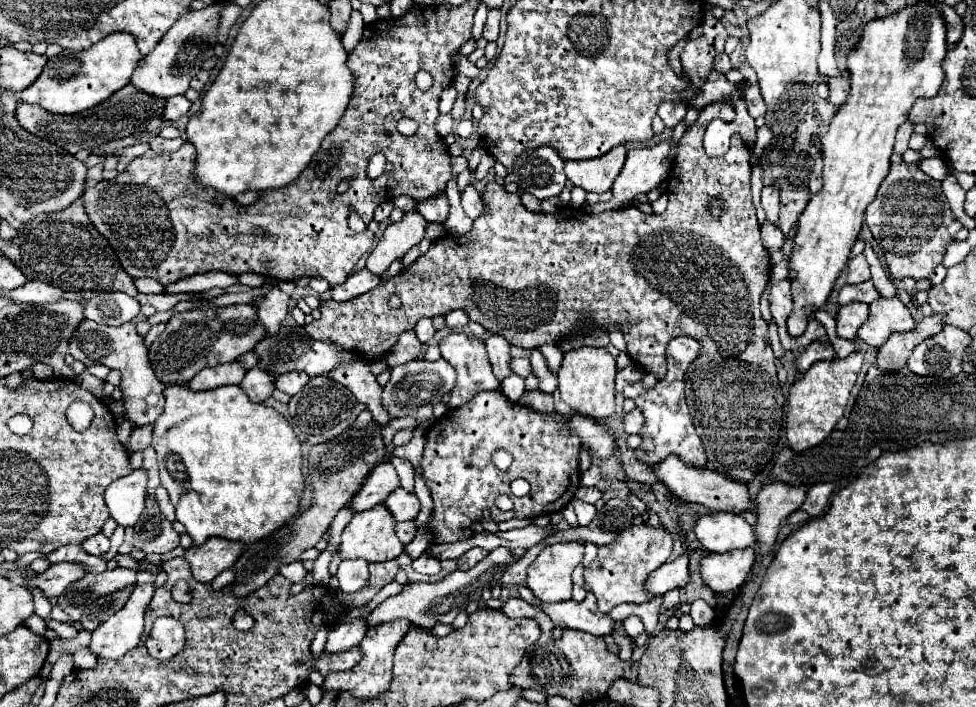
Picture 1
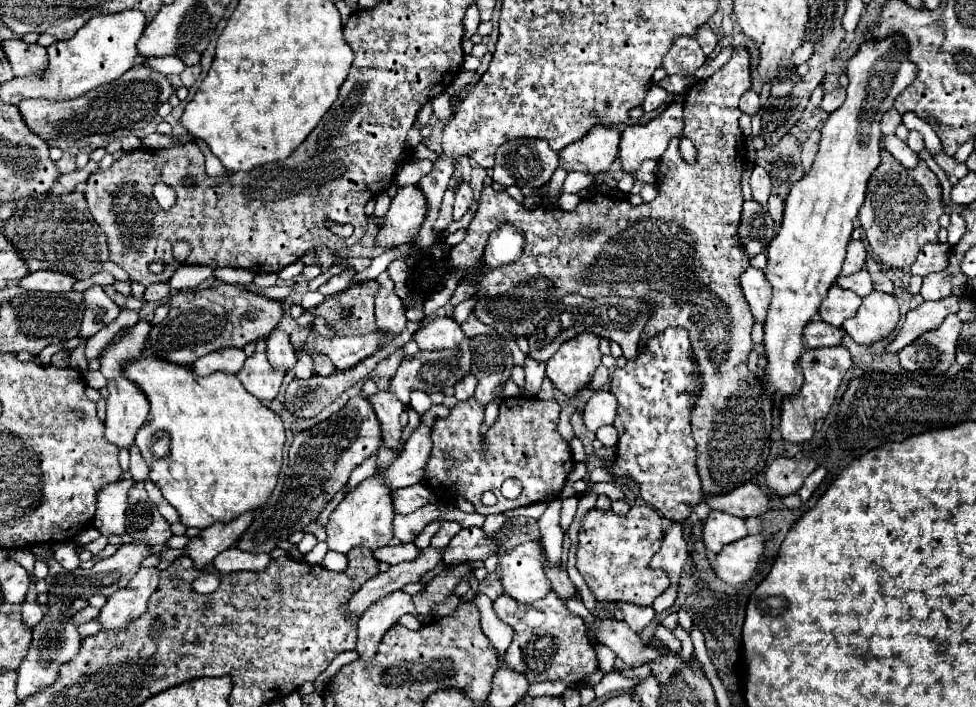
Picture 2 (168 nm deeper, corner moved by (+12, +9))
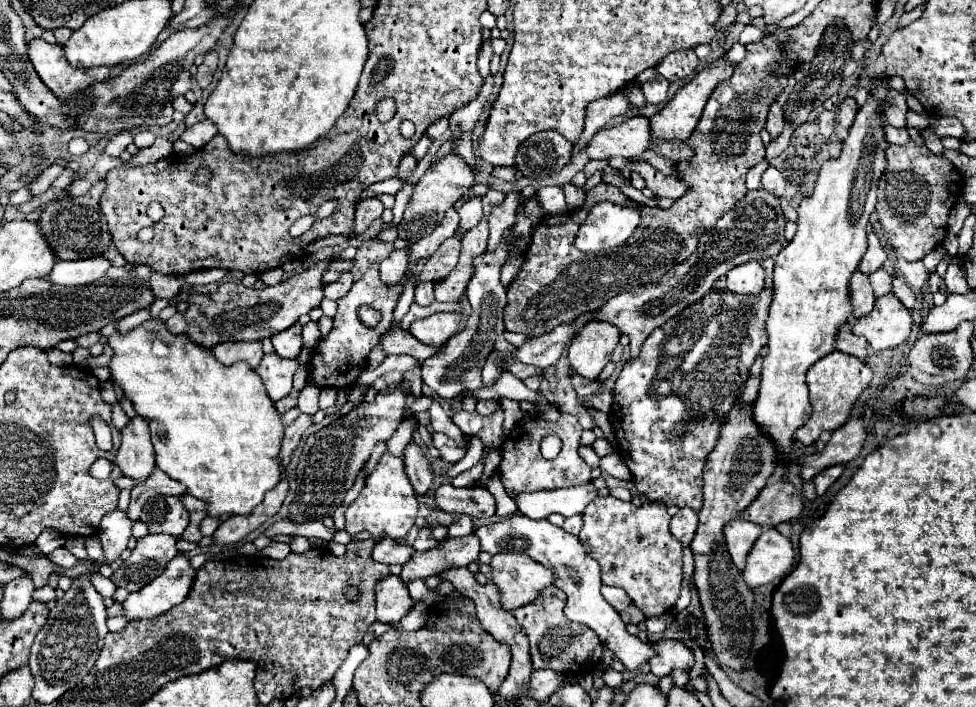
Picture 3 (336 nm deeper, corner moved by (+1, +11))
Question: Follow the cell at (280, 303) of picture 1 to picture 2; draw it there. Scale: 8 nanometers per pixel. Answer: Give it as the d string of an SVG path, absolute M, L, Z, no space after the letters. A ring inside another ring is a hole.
M258 339L254 355L246 359L244 367L236 373L236 377L240 379L244 389L248 389L248 393L264 401L278 395L284 373L284 369L270 367L266 357L266 339Z

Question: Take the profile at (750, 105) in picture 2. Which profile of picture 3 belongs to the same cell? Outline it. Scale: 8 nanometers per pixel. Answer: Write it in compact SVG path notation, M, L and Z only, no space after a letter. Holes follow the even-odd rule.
M775 101L775 103L771 105L771 109L769 109L769 117L767 117L765 129L769 131L769 135L771 135L773 139L777 139L779 133L783 131L783 123L785 123L785 119L783 119L783 109L781 109L781 105Z

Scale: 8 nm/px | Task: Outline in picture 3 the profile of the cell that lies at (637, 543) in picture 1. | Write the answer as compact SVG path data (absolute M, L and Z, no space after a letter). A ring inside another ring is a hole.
M611 495L595 497L583 511L585 525L579 539L585 551L599 561L603 585L621 587L647 619L669 613L681 591L681 545L671 537L669 521L671 515L663 503L647 501L637 509Z

